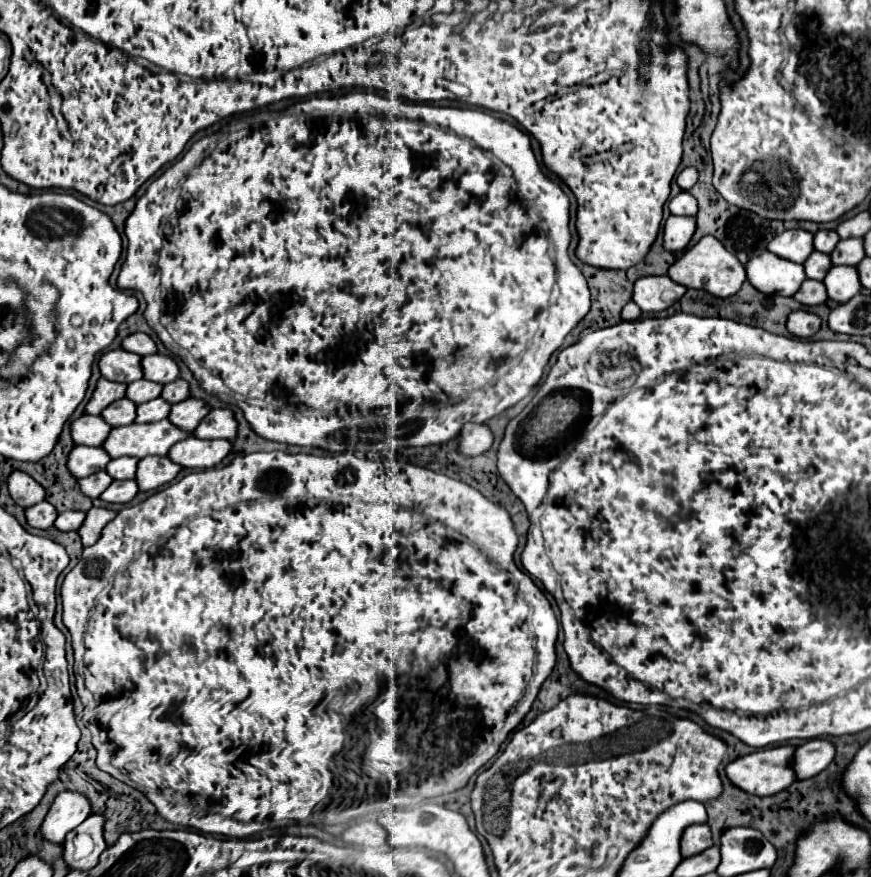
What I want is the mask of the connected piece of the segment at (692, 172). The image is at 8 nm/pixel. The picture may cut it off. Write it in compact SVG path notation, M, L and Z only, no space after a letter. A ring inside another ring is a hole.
M685 167L681 173L679 173L679 177L677 177L677 183L679 183L679 187L681 189L691 189L695 183L697 183L697 177L699 177L699 171L697 171L697 167Z

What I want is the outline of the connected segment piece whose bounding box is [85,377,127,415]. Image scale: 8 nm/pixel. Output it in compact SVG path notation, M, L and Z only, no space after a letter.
M99 379L97 383L97 389L91 397L91 401L87 403L85 407L85 413L89 415L101 415L101 411L111 405L113 401L125 397L125 391L127 391L127 385L125 383L117 383L117 381L109 381L109 379Z

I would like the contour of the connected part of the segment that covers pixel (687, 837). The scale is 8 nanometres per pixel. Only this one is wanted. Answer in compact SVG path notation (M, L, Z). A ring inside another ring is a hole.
M705 823L691 825L685 829L685 833L681 837L681 855L683 855L683 859L687 859L687 857L693 857L693 855L705 851L711 845L713 845L713 841L711 841L709 827Z

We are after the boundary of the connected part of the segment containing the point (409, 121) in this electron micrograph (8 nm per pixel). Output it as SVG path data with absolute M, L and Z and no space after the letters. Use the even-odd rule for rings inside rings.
M355 91L355 93L341 95L341 97L311 97L311 99L305 99L305 101L299 101L295 105L291 105L289 109L285 109L281 113L259 111L259 113L253 113L253 115L247 115L247 117L241 117L241 119L233 119L219 133L197 141L195 147L191 147L183 155L181 161L171 165L163 175L159 175L149 185L149 189L137 201L133 213L129 215L129 219L125 223L125 235L129 239L129 245L127 245L127 257L125 257L125 263L121 267L117 285L119 285L119 289L141 289L143 291L143 295L149 303L147 311L145 311L147 323L157 331L157 335L163 339L167 349L171 349L175 355L179 355L187 361L187 365L201 379L201 387L207 393L217 395L223 403L231 403L231 405L237 405L239 409L243 409L249 425L255 429L257 435L261 435L265 439L291 443L291 445L321 447L321 449L329 449L329 451L335 451L335 453L341 453L341 451L347 451L347 449L355 449L355 451L365 453L365 451L381 451L381 449L397 451L399 447L411 447L411 445L413 447L435 445L435 443L455 439L455 435L459 435L463 425L469 423L469 421L483 423L483 421L489 421L491 417L503 413L505 409L513 407L525 395L531 393L531 389L539 383L539 379L543 375L543 369L549 363L551 353L557 347L561 347L567 333L587 315L589 305L591 305L587 281L585 281L583 273L579 271L579 267L573 265L573 261L567 255L567 247L569 247L569 241L571 241L569 199L557 183L551 183L541 173L539 163L537 163L537 159L531 151L527 133L523 133L521 129L517 129L515 125L511 125L507 121L501 121L501 119L493 117L489 111L483 111L483 109L415 105L411 101L405 101L405 99L387 99L385 95L377 95L377 93ZM153 305L159 305L159 315L153 315ZM507 357L517 357L519 363L513 365L513 367L509 365L511 371L507 371L507 373L499 371L499 377L495 377L495 373L497 373L495 369L501 367L503 361L507 361ZM241 399L253 401L253 403L241 403Z

